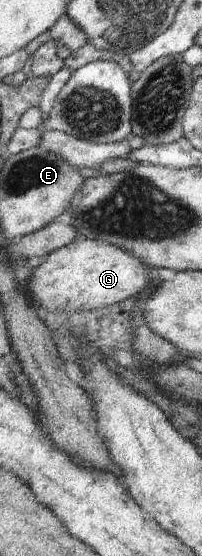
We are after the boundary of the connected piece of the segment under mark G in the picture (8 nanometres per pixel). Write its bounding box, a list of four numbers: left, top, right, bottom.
[25,238,154,310]

